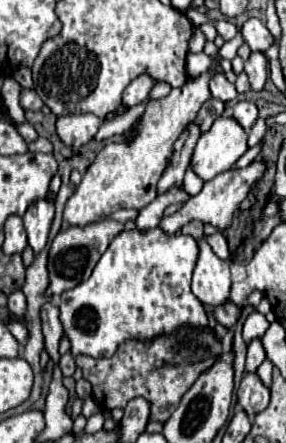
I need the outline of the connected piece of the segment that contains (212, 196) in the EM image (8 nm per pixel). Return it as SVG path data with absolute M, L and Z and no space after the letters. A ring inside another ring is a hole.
M252 162L248 168L242 168L242 170L228 170L228 172L218 174L214 180L206 182L204 188L202 188L202 192L200 192L198 196L190 198L190 200L182 206L182 210L178 210L176 214L172 214L168 216L168 218L162 218L160 230L162 230L164 234L176 234L184 224L192 222L192 220L200 220L200 222L204 222L204 224L212 224L212 226L216 226L218 230L228 228L228 226L232 224L232 218L234 218L234 212L236 212L238 204L246 198L250 186L258 180L258 176L262 176L264 168L266 168L264 164Z

